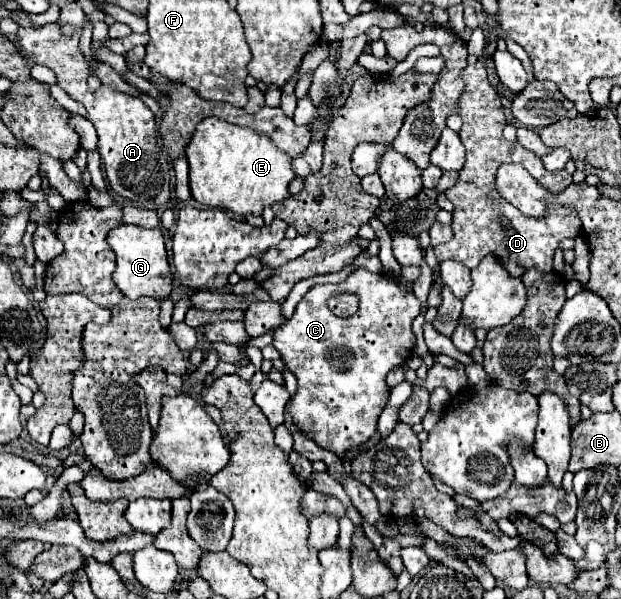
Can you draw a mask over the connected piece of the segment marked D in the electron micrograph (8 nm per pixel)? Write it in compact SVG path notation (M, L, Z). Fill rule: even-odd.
M482 61L468 65L462 71L462 77L466 79L466 91L462 93L458 105L464 125L458 135L466 147L466 165L458 173L458 181L450 189L446 189L446 197L454 203L454 221L452 221L454 239L434 247L436 259L440 263L446 259L454 259L474 269L478 267L482 257L494 253L514 277L520 277L530 267L550 271L558 243L568 237L578 237L580 231L578 213L574 211L574 207L548 203L548 213L544 215L544 219L526 217L524 213L516 211L516 207L510 205L496 191L496 169L502 163L520 163L552 195L562 193L572 183L572 175L564 169L556 173L546 171L540 157L524 149L520 143L510 143L504 139L502 129L506 125L506 119L502 103L494 87L488 83L486 67Z

